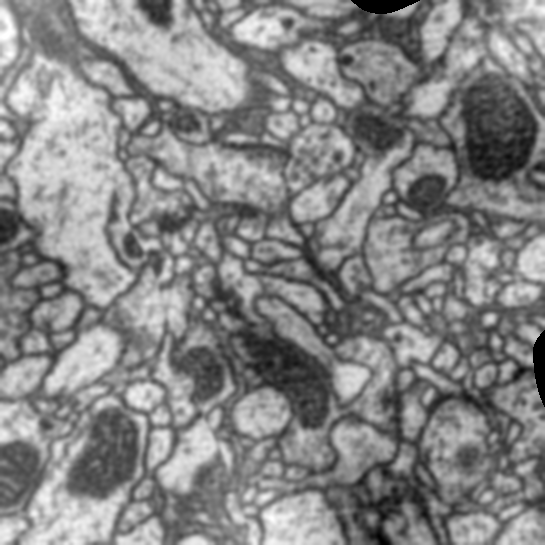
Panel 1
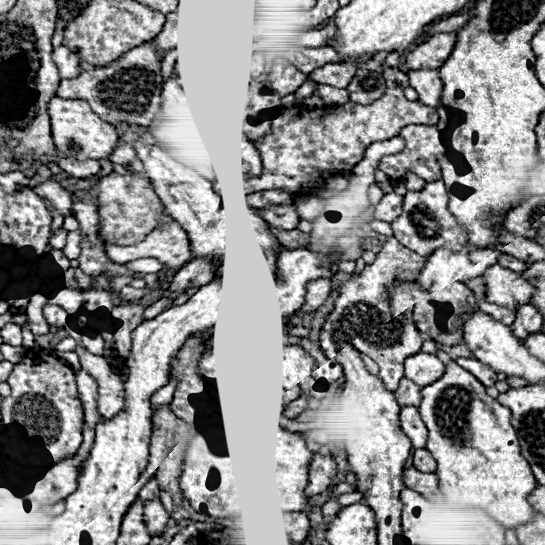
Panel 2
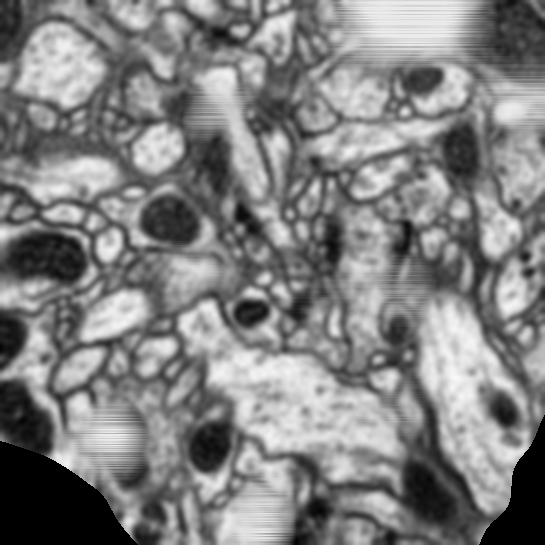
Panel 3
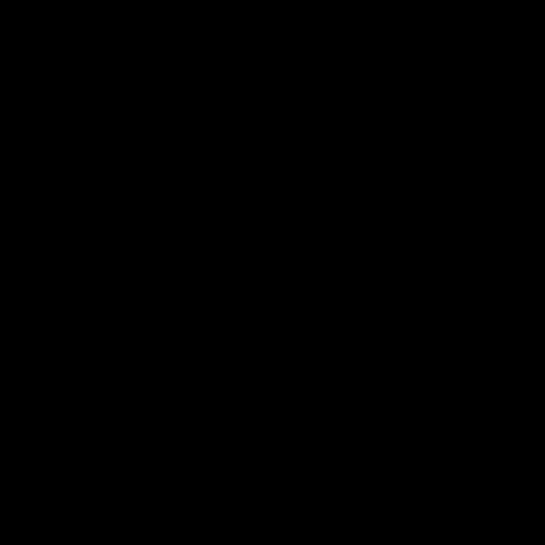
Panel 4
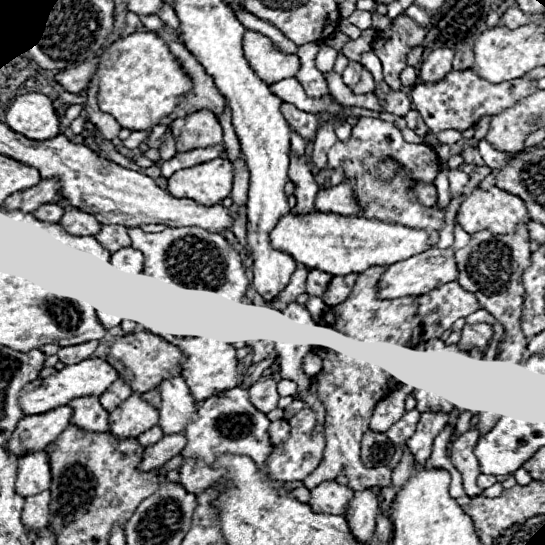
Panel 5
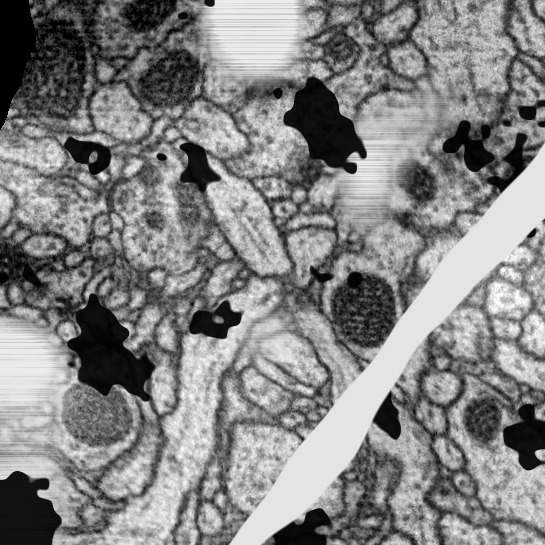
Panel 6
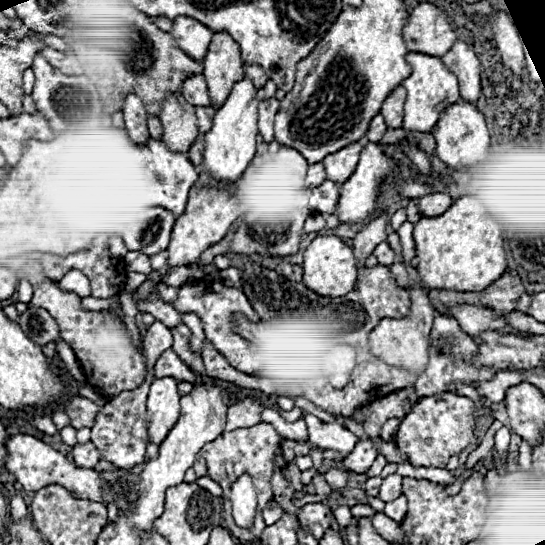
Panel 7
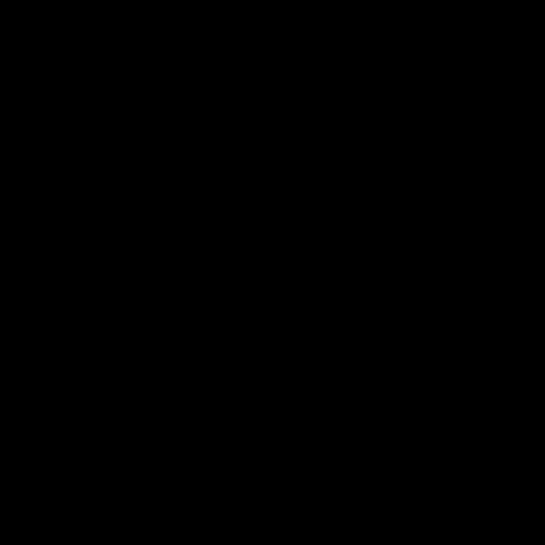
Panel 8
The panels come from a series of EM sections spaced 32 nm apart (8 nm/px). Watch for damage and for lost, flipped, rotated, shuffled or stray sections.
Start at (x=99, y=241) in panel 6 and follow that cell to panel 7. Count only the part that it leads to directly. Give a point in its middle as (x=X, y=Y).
(x=318, y=485)

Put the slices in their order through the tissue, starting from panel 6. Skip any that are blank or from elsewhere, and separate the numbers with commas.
6, 5, 2, 3, 1, 7

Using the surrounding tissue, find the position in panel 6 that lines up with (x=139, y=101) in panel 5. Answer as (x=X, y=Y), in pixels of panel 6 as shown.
(x=279, y=457)

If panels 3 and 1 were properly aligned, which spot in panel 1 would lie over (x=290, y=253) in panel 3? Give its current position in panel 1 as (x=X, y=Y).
(x=216, y=250)

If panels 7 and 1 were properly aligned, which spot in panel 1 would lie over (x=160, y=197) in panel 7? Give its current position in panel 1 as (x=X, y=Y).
(x=113, y=264)

